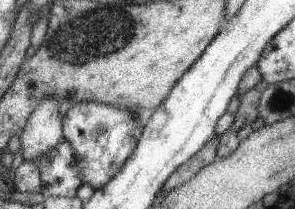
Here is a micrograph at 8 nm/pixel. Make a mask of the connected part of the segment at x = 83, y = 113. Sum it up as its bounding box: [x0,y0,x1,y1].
[61,101,146,189]

